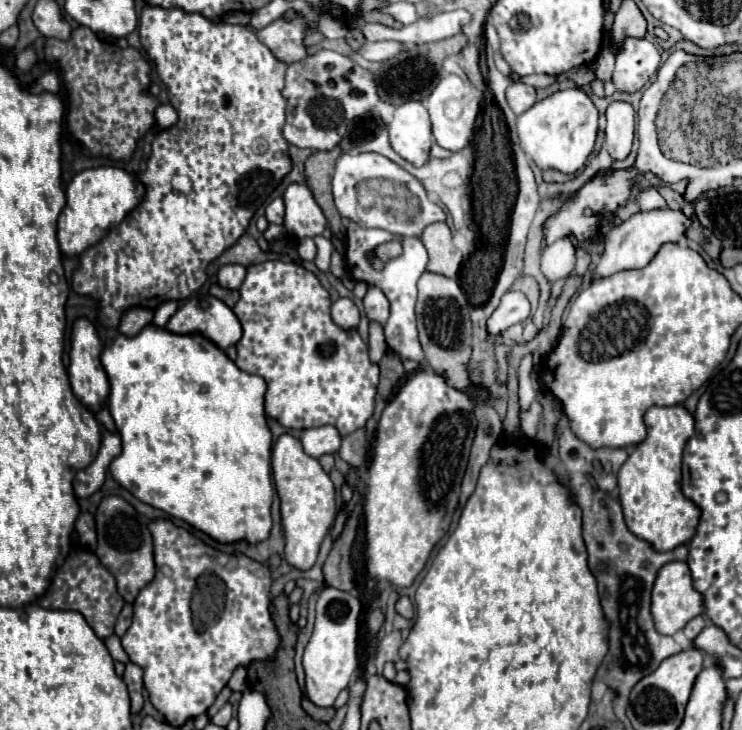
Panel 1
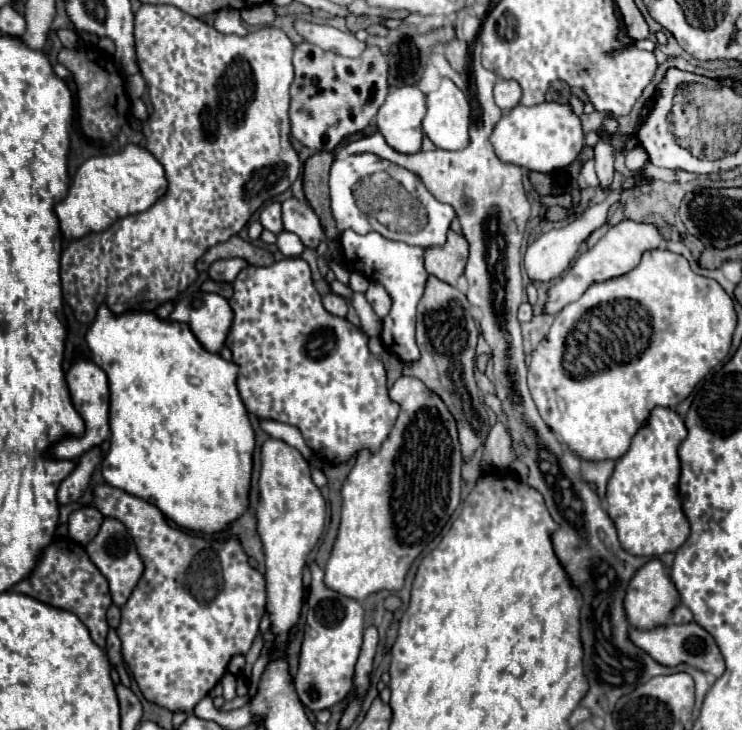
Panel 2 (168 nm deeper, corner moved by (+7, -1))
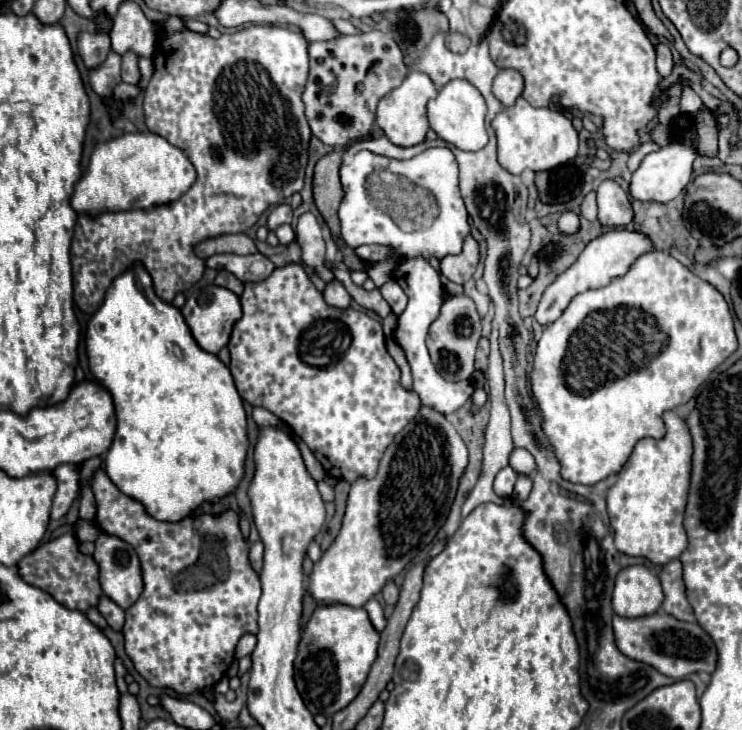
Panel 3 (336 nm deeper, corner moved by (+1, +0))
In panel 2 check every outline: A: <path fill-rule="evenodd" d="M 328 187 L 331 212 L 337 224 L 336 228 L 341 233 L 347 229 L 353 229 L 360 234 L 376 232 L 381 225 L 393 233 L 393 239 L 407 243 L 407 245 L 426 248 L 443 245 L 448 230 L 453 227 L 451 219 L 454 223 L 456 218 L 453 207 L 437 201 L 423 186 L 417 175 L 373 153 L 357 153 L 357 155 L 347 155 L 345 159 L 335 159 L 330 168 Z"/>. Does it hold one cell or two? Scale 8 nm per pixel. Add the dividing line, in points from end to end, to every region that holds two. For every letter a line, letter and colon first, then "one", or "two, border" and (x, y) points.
A: one

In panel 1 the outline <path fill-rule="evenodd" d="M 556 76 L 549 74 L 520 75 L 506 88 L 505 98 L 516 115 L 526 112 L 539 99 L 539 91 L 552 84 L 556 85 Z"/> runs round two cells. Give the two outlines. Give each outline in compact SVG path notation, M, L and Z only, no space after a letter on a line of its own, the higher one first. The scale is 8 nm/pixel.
M530 74L530 75L520 75L517 77L518 81L526 83L533 88L542 91L542 88L547 87L552 84L552 87L556 85L556 76L551 76L549 74Z
M513 79L506 88L505 98L514 114L520 115L539 99L536 94L539 94L538 89Z

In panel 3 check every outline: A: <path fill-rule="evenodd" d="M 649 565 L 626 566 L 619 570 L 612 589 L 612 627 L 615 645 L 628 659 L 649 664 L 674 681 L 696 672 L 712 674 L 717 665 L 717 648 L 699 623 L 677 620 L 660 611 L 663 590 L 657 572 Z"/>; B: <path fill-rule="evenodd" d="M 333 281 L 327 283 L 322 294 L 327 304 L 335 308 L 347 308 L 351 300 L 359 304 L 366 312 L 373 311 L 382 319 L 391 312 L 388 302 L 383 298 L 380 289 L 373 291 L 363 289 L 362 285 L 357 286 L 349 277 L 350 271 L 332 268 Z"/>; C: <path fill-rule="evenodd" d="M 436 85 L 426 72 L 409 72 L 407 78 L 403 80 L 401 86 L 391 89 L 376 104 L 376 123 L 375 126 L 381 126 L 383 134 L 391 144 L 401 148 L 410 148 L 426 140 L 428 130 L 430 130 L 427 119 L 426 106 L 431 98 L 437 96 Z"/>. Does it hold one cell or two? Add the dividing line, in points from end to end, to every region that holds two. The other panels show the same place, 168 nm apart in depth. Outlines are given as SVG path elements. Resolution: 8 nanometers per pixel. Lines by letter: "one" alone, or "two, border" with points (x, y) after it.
A: two, border (659, 611), (631, 617), (614, 615)
B: two, border (334, 279), (336, 278), (342, 284), (352, 299)
C: one

